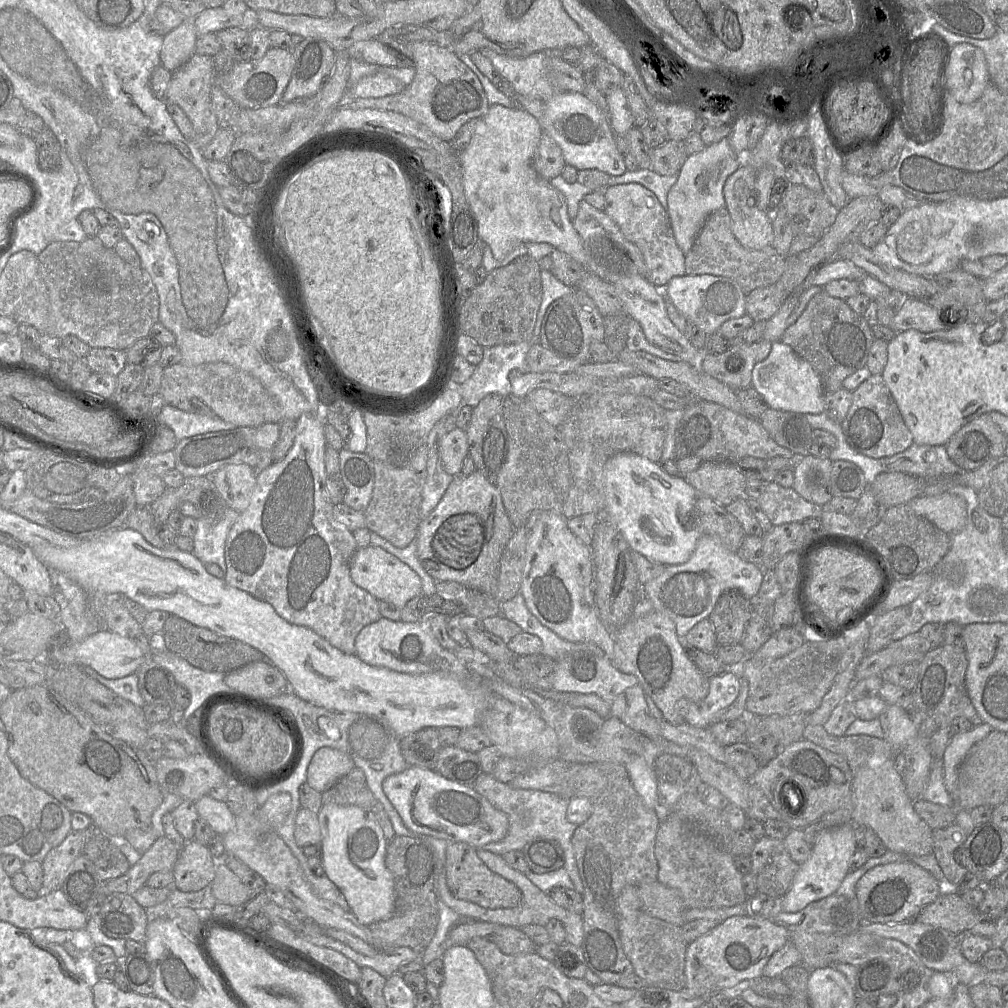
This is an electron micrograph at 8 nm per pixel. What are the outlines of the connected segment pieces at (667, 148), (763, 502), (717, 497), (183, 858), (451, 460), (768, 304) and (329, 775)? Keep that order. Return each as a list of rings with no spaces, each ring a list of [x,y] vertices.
[[[668,139],[663,145],[651,148],[651,169],[670,176],[679,172],[687,157],[683,141]]]
[[[776,482],[767,483],[757,499],[773,526],[792,522],[802,523],[808,518],[821,518],[823,507],[807,501],[793,488]]]
[[[703,461],[684,478],[698,495],[707,496],[724,507],[744,496],[746,476],[735,463]]]
[[[194,840],[181,848],[173,867],[173,887],[182,892],[197,892],[210,885],[218,861],[207,846]]]
[[[456,427],[438,442],[439,457],[443,469],[452,476],[460,475],[464,457],[468,455],[468,441],[465,430]]]
[[[776,284],[756,288],[745,296],[746,314],[754,321],[769,320],[781,307],[783,291]]]
[[[321,747],[313,754],[307,767],[306,782],[322,793],[331,788],[355,766],[344,752],[331,747]]]

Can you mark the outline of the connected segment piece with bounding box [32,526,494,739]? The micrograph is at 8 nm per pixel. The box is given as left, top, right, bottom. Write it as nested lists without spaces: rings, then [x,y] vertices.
[[[127,526],[96,538],[80,540],[75,545],[60,547],[37,544],[32,546],[32,550],[48,568],[63,573],[87,594],[125,594],[148,612],[162,610],[254,647],[284,674],[289,689],[301,699],[334,712],[356,712],[381,718],[399,739],[426,727],[451,726],[462,729],[479,725],[491,701],[491,694],[494,694],[487,681],[481,681],[476,688],[469,688],[446,672],[410,674],[369,665],[356,654],[346,654],[335,648],[313,630],[287,622],[266,601],[228,585],[224,578],[211,575],[205,564],[192,552],[181,551],[176,547],[154,547],[138,531]]]

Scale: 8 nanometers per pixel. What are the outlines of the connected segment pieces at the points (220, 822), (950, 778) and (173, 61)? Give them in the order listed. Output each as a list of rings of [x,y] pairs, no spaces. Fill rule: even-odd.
[[[204,795],[195,802],[199,818],[203,819],[217,835],[224,835],[233,829],[235,816],[225,802]]]
[[[982,723],[973,726],[967,732],[953,736],[943,756],[944,784],[951,796],[957,788],[959,768],[967,753],[974,744],[985,738],[992,730],[990,725]]]
[[[194,18],[184,19],[177,28],[163,36],[160,64],[170,72],[179,69],[195,54],[197,38]]]

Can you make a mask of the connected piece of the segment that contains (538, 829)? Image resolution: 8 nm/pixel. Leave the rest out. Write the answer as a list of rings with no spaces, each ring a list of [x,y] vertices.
[[[482,772],[478,776],[472,788],[478,794],[485,797],[493,807],[507,814],[509,819],[509,828],[505,837],[499,841],[490,842],[480,849],[502,856],[512,850],[522,851],[529,841],[538,837],[554,840],[560,844],[564,851],[564,867],[574,884],[574,889],[583,895],[584,886],[579,874],[572,845],[572,836],[578,825],[571,823],[567,819],[569,800],[556,793],[534,789],[515,789],[508,783],[498,781],[492,773],[486,772]]]

